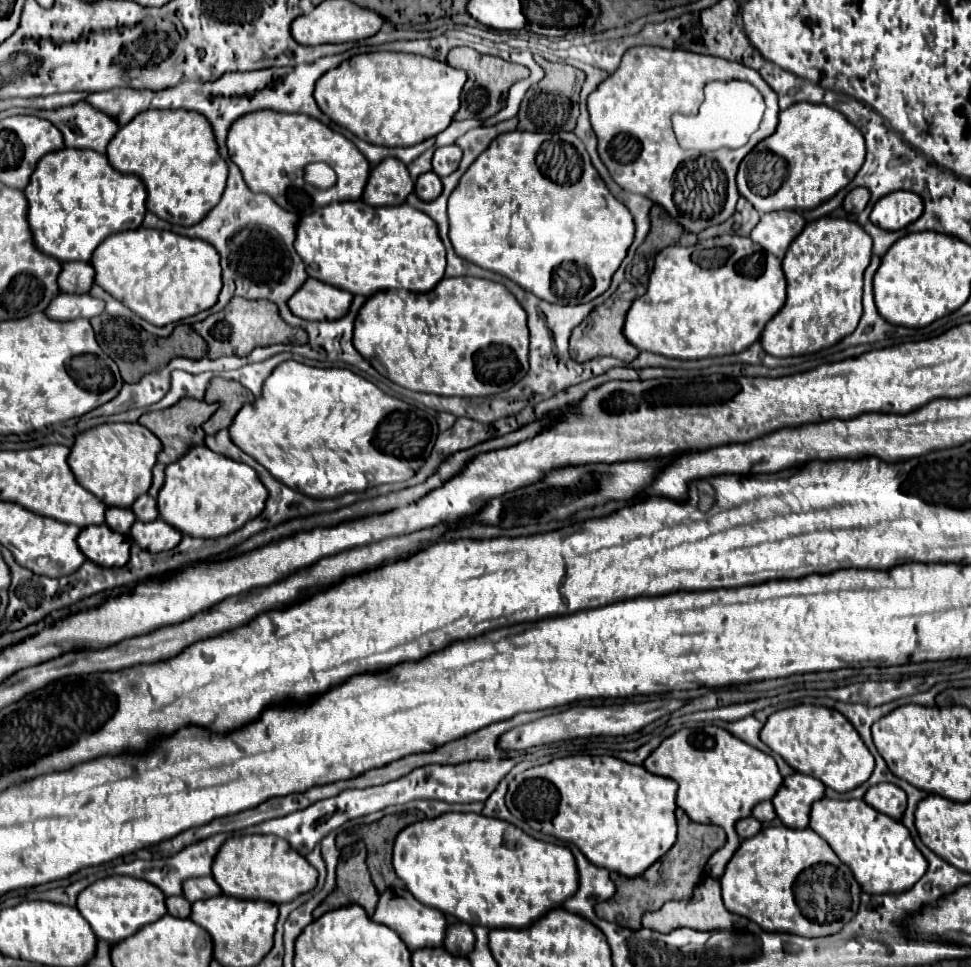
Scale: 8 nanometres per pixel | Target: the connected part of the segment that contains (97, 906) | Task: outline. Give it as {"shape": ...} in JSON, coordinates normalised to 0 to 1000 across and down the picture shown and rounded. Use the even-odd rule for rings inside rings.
{"shape":[[[114,905],[108,909],[100,909],[79,926],[77,938],[90,950],[96,965],[114,977],[141,965],[145,959],[166,950],[172,944],[170,926],[160,915],[129,905]]]}

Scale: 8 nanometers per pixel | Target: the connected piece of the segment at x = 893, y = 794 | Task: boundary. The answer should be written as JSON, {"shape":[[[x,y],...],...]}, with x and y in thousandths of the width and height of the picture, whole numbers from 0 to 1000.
{"shape":[[[905,810],[895,814],[891,820],[891,828],[899,832],[899,837],[903,837],[905,841],[911,841],[920,847],[928,847],[934,835],[932,818],[920,810]]]}

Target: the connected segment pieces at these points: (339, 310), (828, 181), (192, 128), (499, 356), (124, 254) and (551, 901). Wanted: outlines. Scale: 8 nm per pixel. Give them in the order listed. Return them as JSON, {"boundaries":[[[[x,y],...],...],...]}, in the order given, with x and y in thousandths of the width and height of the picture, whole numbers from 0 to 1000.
{"boundaries":[[[[318,286],[298,309],[298,320],[302,326],[316,332],[343,332],[357,324],[361,309],[364,305],[359,301]]],[[[821,107],[802,117],[800,135],[786,144],[761,171],[761,200],[782,218],[839,216],[872,193],[891,166],[891,144],[881,129],[852,109]]],[[[153,113],[125,131],[110,150],[112,169],[125,179],[141,181],[151,195],[151,218],[176,233],[207,229],[228,206],[234,169],[223,158],[219,133],[207,117],[191,113]]],[[[493,286],[454,289],[446,301],[390,301],[370,320],[364,344],[366,361],[401,394],[434,406],[458,411],[502,411],[528,400],[545,382],[543,326],[535,311],[514,293]]],[[[143,235],[110,245],[98,257],[94,274],[102,297],[145,330],[164,338],[219,317],[230,295],[228,274],[219,253],[164,237]]],[[[456,841],[452,845],[436,847],[436,849],[423,851],[421,855],[413,857],[409,868],[407,868],[407,876],[405,876],[405,897],[407,897],[409,907],[419,915],[419,919],[425,923],[425,928],[429,932],[434,932],[434,934],[438,934],[442,938],[448,938],[448,940],[452,940],[452,942],[456,942],[460,946],[467,946],[473,952],[479,952],[483,957],[497,957],[497,959],[504,959],[504,961],[510,961],[510,959],[526,959],[526,961],[545,959],[555,948],[559,948],[563,942],[567,942],[572,938],[578,938],[580,932],[594,921],[594,897],[592,897],[592,888],[590,888],[590,884],[588,884],[588,880],[584,876],[549,868],[543,861],[539,861],[535,855],[530,855],[530,853],[526,853],[522,849],[491,843],[491,841]]]]}

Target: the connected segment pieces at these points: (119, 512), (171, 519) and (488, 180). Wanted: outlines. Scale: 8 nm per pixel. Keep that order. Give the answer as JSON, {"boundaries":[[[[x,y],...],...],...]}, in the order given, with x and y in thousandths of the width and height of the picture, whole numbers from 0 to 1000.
{"boundaries":[[[[112,524],[110,526],[110,543],[120,549],[120,551],[133,551],[135,543],[139,541],[139,531],[135,526],[125,526],[125,524]]],[[[201,460],[184,477],[172,481],[170,502],[162,520],[164,535],[182,545],[188,553],[221,557],[236,553],[263,537],[273,526],[275,512],[277,510],[267,497],[263,485],[226,471],[211,460]]],[[[524,135],[524,138],[516,138],[508,144],[508,148],[487,166],[487,171],[477,179],[477,183],[473,185],[473,191],[469,193],[469,198],[462,204],[462,247],[469,255],[469,260],[497,276],[504,280],[510,280],[518,286],[524,286],[526,291],[530,291],[532,295],[537,295],[539,299],[545,299],[549,305],[561,309],[561,311],[570,311],[576,315],[596,315],[596,313],[605,313],[613,307],[617,307],[621,301],[625,301],[631,282],[637,278],[640,270],[646,264],[648,253],[652,251],[652,243],[654,243],[654,233],[652,233],[652,224],[648,220],[648,216],[637,210],[629,198],[625,195],[625,191],[621,189],[621,185],[617,183],[617,179],[613,177],[607,158],[598,152],[592,152],[586,144],[592,142],[592,138],[584,138],[584,135],[576,135],[576,138],[545,138],[545,135]]]]}

